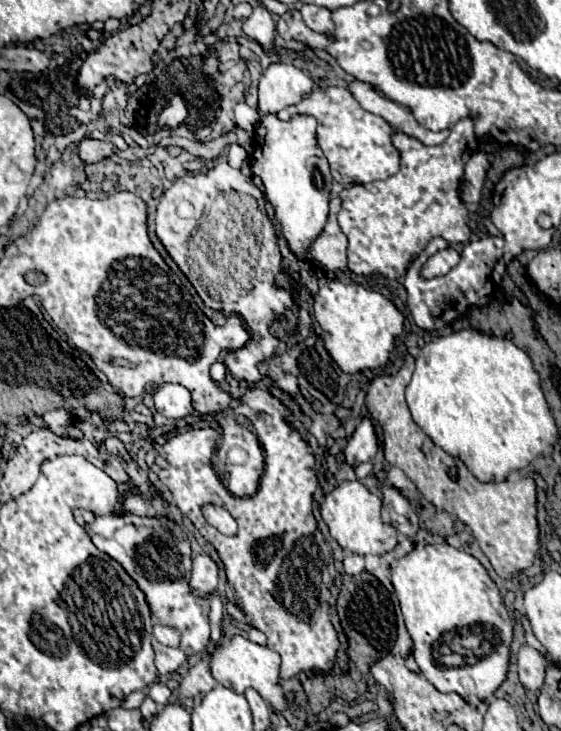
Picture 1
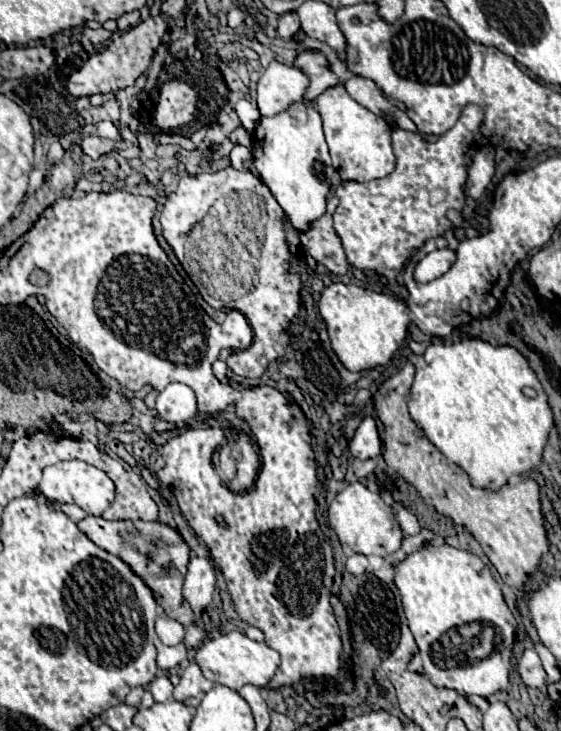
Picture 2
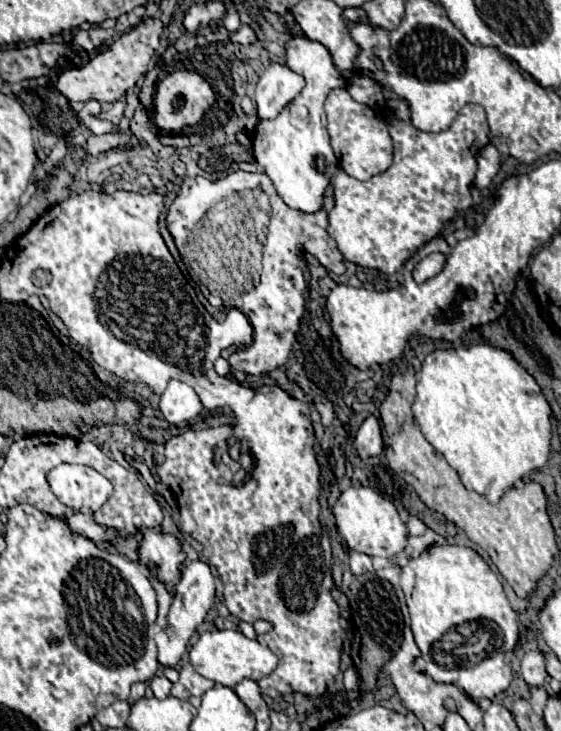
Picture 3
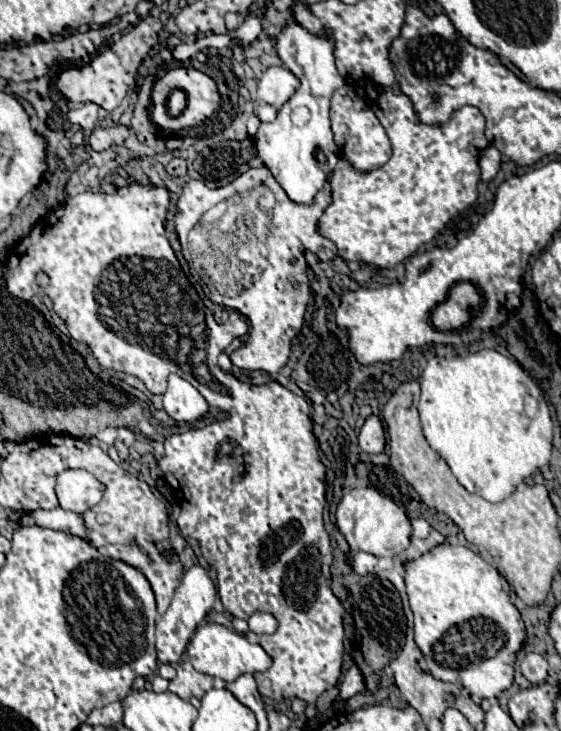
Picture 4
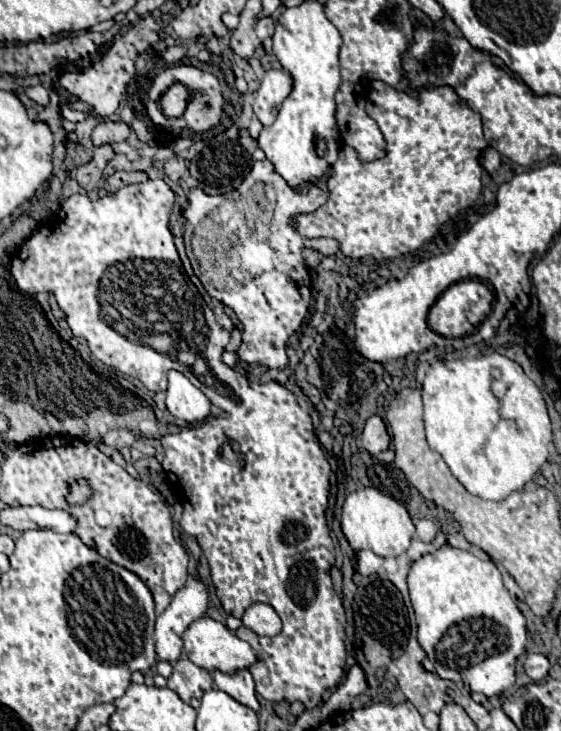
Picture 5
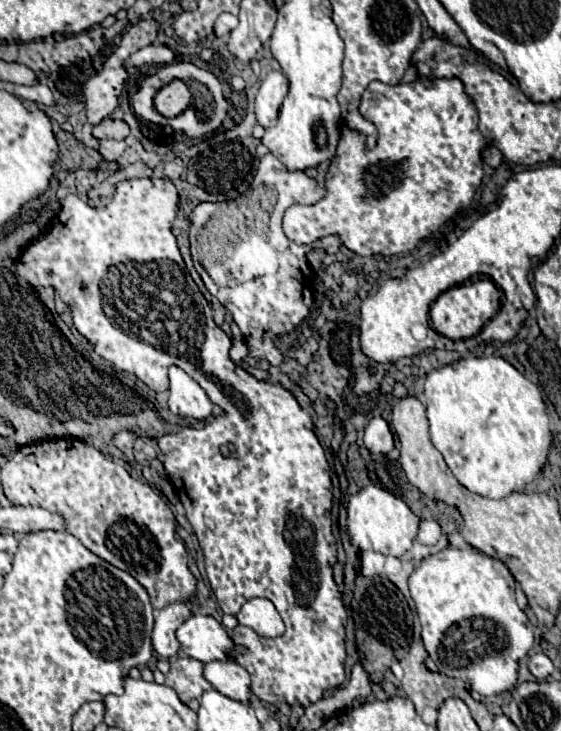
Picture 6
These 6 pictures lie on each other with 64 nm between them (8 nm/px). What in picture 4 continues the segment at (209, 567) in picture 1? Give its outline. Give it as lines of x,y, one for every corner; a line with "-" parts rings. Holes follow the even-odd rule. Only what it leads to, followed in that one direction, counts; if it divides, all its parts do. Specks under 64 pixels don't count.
196,564
184,572
182,584
176,588
176,594
172,598
172,604
168,606
166,614
158,618
156,622
156,652
158,652
158,662
162,664
178,664
182,660
182,654
186,650
188,640
192,638
194,628
206,618
208,610
212,608
216,598
216,588
208,576
208,572

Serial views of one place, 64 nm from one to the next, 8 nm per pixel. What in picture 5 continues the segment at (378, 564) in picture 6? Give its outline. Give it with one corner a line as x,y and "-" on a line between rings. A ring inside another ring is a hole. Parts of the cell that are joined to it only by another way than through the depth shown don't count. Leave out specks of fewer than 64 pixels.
360,550
356,554
356,560
358,560
358,572
362,576
374,574
382,566
382,562
384,562
384,558
380,558
380,556
376,556
374,552
368,552
368,550

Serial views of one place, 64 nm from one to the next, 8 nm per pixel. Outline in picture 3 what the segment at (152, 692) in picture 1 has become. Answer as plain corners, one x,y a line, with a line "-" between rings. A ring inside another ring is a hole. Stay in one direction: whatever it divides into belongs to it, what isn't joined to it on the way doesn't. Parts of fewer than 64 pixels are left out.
158,674
158,676
154,676
154,678
150,680
150,688
152,688
152,692
154,692
156,698
166,698
166,696
170,694
172,682
170,682
166,676

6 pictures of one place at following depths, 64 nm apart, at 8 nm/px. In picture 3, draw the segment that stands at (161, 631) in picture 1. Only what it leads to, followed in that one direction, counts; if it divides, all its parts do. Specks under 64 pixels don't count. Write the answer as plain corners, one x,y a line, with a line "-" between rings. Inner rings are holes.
150,568
150,580
152,580
152,586
158,594
158,626
166,626
166,614
168,614
168,608
172,604
172,592
166,590
166,586
158,580
154,568

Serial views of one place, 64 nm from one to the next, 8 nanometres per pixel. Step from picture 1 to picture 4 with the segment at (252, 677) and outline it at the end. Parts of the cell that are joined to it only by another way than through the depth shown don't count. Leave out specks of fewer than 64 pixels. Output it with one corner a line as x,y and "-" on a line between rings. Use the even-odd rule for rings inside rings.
202,622
196,626
190,642
188,642
188,658
190,664
204,674
210,674
214,678
220,678
224,682
236,680
240,674
256,674
266,668
270,668
272,658
264,652
262,646
250,644
242,634
238,634
232,628
214,624
214,622

